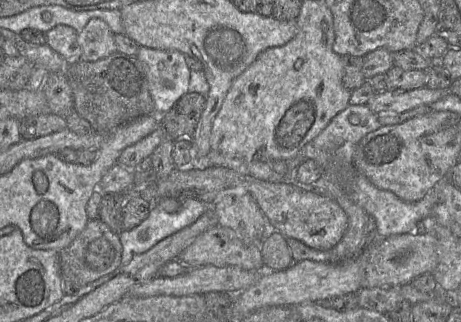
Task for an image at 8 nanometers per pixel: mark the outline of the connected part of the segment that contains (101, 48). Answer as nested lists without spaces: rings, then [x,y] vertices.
[[[91,19],[81,32],[77,33],[81,48],[81,61],[95,62],[117,52],[114,35],[101,19]]]

